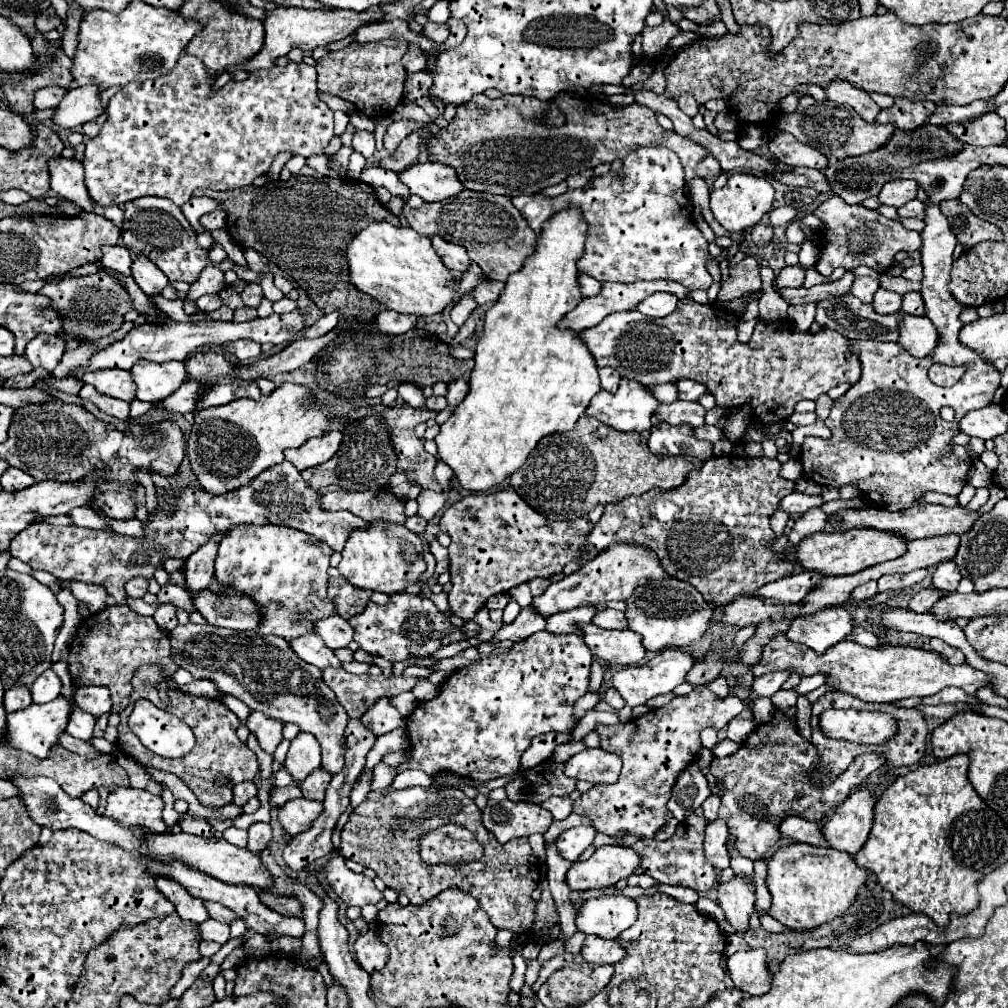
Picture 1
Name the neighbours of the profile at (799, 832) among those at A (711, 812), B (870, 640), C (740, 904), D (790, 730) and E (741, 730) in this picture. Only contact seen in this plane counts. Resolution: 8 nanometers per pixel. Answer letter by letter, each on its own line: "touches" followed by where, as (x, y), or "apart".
A: apart
B: apart
C: apart
D: touches (800, 816)
E: apart

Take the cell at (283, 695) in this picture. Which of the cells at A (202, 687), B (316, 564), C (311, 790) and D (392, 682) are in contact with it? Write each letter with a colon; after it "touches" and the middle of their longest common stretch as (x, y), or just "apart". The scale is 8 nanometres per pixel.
A: touches (213, 682)
B: touches (273, 634)
C: touches (327, 770)
D: touches (335, 694)

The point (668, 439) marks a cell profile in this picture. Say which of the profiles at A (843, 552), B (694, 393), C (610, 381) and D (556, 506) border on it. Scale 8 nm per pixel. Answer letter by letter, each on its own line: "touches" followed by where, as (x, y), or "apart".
A: apart
B: apart
C: apart
D: touches (669, 455)

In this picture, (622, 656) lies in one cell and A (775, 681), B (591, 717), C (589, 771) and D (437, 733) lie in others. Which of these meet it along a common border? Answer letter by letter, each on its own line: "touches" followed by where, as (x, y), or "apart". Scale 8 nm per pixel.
A: apart
B: apart
C: apart
D: touches (587, 644)

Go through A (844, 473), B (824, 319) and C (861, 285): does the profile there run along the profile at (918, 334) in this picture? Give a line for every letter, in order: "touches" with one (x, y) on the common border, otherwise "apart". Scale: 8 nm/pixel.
A: touches (932, 350)
B: touches (899, 327)
C: apart

